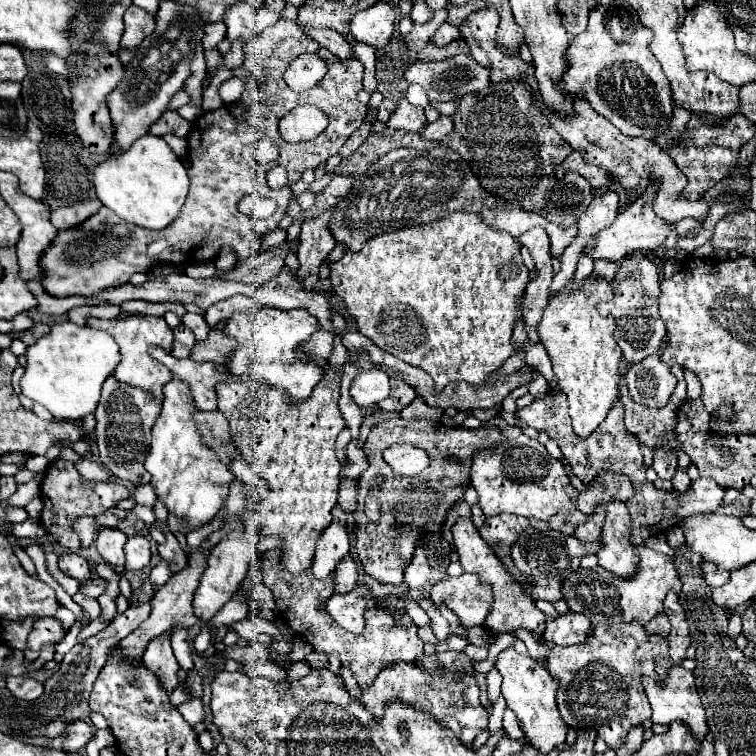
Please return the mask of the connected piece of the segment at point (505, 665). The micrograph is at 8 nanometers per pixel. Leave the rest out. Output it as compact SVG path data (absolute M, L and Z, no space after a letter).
M512 646L502 650L496 660L496 670L502 674L502 696L508 702L508 708L516 714L520 730L524 732L526 742L540 750L540 754L548 754L550 750L558 748L560 744L566 742L568 726L560 718L560 712L556 708L556 690L558 690L558 680L550 676L550 672L534 662L526 654L518 654Z

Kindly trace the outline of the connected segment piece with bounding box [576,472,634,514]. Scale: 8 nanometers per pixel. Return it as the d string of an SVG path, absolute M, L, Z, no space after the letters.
M603 472L601 481L588 485L588 490L580 492L576 498L576 506L584 514L592 514L596 504L607 504L614 500L626 502L634 494L631 479L622 474Z

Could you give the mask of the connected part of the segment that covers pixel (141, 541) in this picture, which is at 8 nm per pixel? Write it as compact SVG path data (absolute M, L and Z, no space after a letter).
M130 536L124 544L126 552L126 568L128 570L142 570L150 564L150 542L146 536Z

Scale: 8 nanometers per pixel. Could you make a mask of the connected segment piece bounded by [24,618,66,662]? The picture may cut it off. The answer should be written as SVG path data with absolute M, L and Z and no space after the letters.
M40 618L40 620L36 620L34 626L32 626L32 632L28 634L28 642L26 642L26 648L24 648L24 660L26 662L38 660L40 648L46 642L62 640L64 634L66 632L62 630L62 626L58 624L56 618Z

